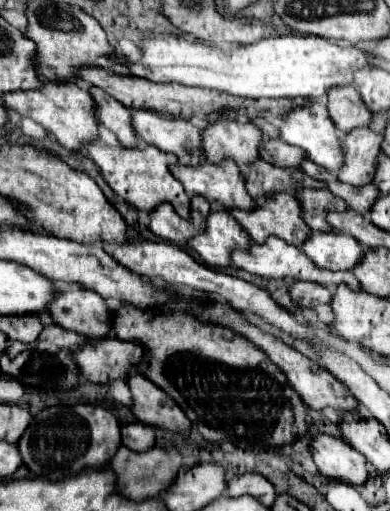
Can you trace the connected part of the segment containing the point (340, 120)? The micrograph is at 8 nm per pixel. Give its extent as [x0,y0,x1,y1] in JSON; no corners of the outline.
[327,86,373,134]

